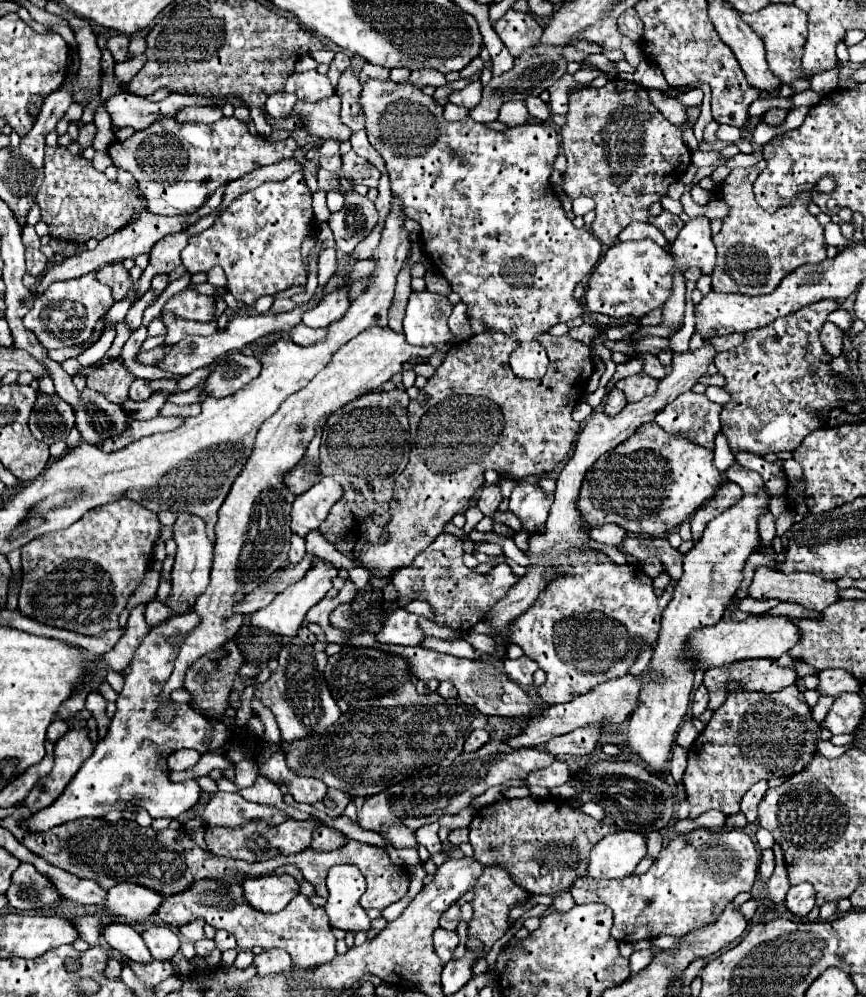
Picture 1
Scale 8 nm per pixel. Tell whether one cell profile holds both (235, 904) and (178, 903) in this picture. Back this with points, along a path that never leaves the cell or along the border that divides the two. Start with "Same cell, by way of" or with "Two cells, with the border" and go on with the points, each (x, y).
Same cell, by way of (219, 897)

